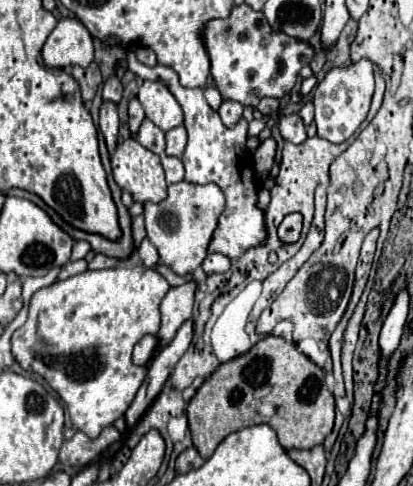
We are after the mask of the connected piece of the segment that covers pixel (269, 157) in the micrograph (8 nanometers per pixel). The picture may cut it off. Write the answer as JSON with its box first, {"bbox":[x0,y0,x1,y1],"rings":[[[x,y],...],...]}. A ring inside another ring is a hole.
{"bbox":[253,137,277,181],"rings":[[[269,137],[269,139],[265,139],[265,141],[257,147],[257,151],[255,151],[255,155],[253,155],[253,159],[255,159],[255,177],[257,177],[259,181],[263,181],[263,179],[269,175],[269,169],[273,167],[275,147],[277,147],[275,139]]]}

